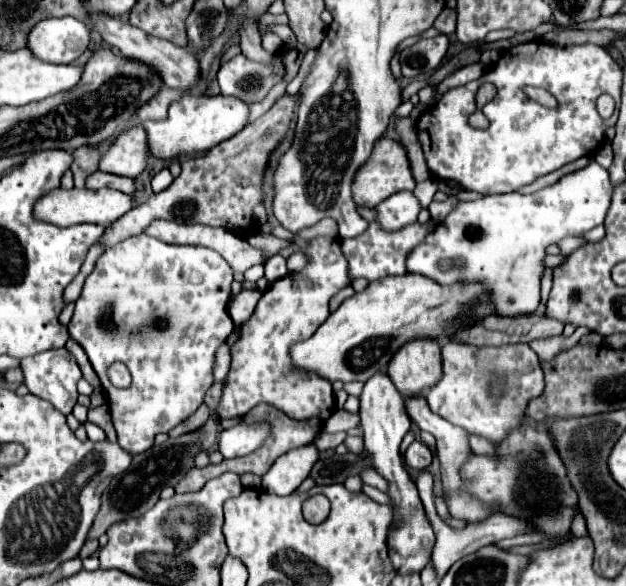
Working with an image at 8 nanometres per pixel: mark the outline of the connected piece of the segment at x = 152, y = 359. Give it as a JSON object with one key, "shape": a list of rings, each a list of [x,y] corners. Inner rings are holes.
{"shape":[[[139,234],[139,236],[131,236],[123,242],[119,242],[115,248],[109,248],[107,252],[103,252],[95,264],[95,270],[87,276],[85,280],[85,286],[83,286],[83,292],[81,296],[77,298],[75,302],[75,312],[73,312],[73,318],[69,322],[69,334],[71,338],[85,350],[89,362],[93,364],[93,370],[97,372],[105,392],[107,392],[107,400],[109,400],[109,410],[111,410],[111,418],[113,418],[113,424],[115,424],[115,430],[117,430],[117,440],[119,440],[119,446],[121,448],[127,448],[127,452],[131,454],[141,454],[145,452],[147,448],[151,448],[153,444],[153,438],[159,434],[159,432],[169,432],[171,428],[175,428],[179,422],[183,422],[187,416],[191,416],[191,412],[195,412],[201,404],[203,404],[203,396],[205,392],[213,386],[213,366],[215,366],[215,354],[219,350],[219,346],[227,340],[227,336],[233,332],[233,320],[227,312],[227,306],[229,306],[229,298],[231,298],[231,282],[233,282],[233,270],[229,268],[229,264],[213,250],[209,248],[203,248],[203,246],[171,246],[171,244],[165,244],[157,238],[151,238],[147,234]],[[113,362],[123,362],[131,376],[133,376],[133,382],[129,388],[117,388],[111,384],[109,376],[107,376],[107,370]]]}

